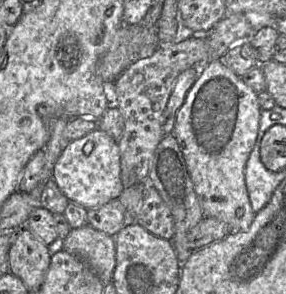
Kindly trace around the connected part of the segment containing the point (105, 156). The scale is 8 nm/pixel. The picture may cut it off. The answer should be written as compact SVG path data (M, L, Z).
M97 127L84 137L69 142L55 162L52 179L70 202L86 209L118 199L124 186L117 141Z

